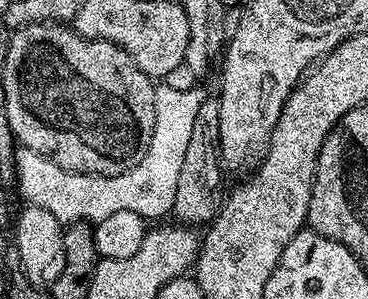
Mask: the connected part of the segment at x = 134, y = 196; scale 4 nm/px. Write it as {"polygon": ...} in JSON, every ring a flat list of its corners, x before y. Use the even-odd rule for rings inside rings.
{"polygon":[[155,86,156,125,152,129,152,141,148,141,148,153,132,169,119,175,85,175,66,171,40,153,19,150,16,155,16,187,22,190,25,202,32,207,48,209,56,221,63,225,87,222,91,225,104,221,111,213,136,213,147,221,162,221,174,209,176,181,180,181,180,165,184,152,192,138,192,124,200,109,204,92,201,86,187,90]]}

